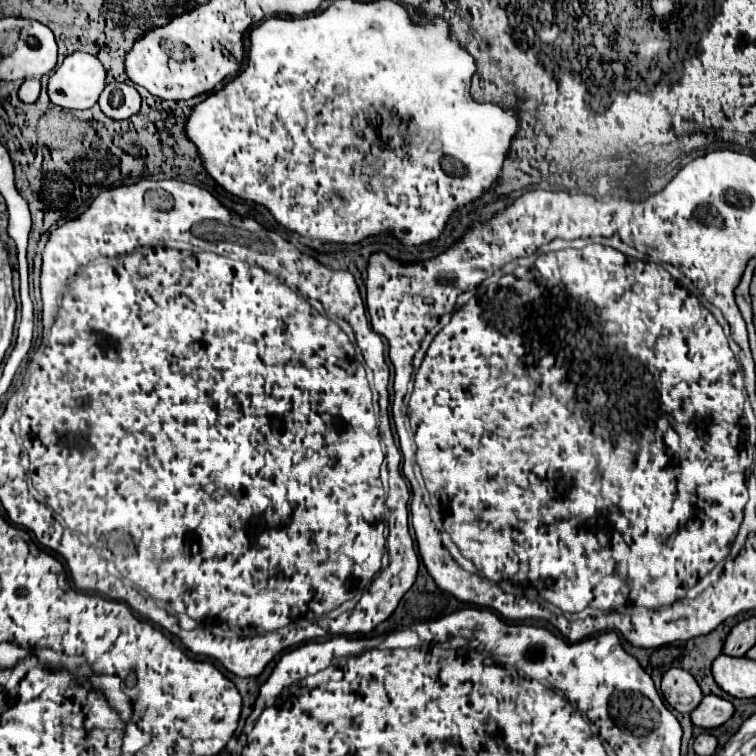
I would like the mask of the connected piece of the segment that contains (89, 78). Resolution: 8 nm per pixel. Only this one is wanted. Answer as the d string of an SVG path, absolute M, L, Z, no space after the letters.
M73 52L55 68L47 90L53 104L67 110L85 110L99 100L105 80L107 70L97 56Z

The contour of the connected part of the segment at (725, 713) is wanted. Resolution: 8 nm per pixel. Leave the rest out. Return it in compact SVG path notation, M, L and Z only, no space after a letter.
M707 694L699 702L699 706L691 712L691 720L695 726L701 728L717 728L723 722L727 722L733 716L733 712L735 708L729 700L715 694Z

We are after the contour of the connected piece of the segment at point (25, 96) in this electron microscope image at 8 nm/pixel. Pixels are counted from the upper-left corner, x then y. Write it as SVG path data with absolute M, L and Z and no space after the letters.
M25 80L19 88L19 98L23 102L35 102L41 92L41 80Z

